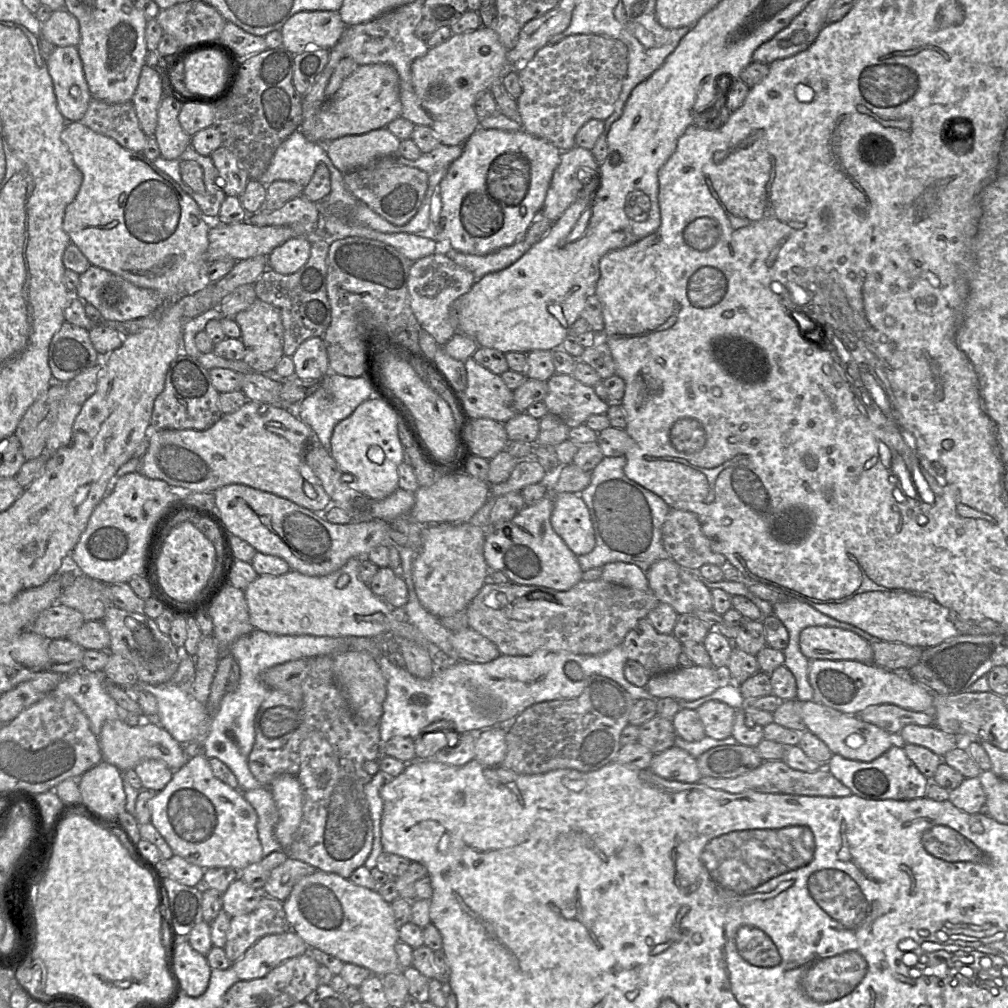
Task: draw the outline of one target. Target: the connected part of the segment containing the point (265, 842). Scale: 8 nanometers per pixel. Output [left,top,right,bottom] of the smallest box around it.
[242,787,281,856]

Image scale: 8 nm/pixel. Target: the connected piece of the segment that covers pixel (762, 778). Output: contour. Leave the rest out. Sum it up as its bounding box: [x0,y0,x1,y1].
[697,760,852,797]

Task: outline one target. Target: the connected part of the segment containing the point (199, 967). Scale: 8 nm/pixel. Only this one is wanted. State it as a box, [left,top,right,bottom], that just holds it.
[175,938,212,997]

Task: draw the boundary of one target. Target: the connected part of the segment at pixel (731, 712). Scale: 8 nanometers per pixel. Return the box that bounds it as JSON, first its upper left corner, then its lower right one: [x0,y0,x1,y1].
[696,701,736,740]

